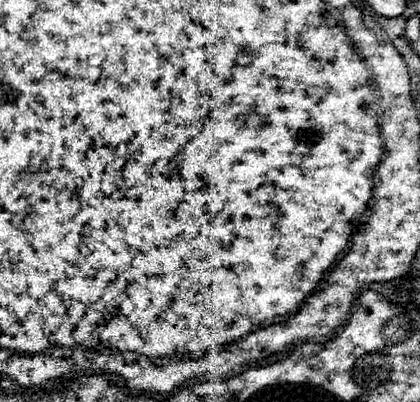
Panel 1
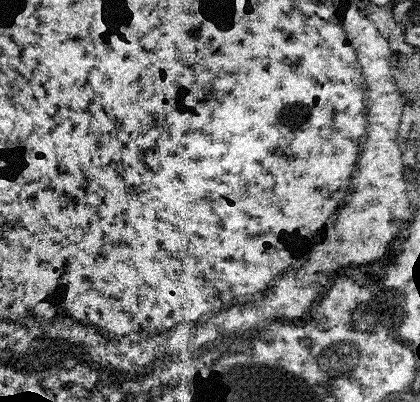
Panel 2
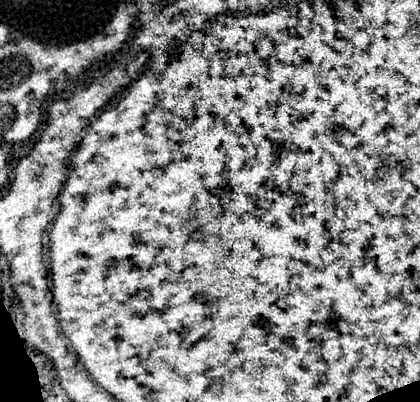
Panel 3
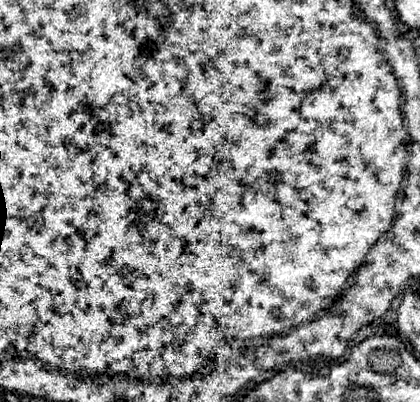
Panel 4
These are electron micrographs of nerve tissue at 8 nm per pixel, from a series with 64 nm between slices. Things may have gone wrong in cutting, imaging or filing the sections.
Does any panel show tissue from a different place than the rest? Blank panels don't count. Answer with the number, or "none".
none

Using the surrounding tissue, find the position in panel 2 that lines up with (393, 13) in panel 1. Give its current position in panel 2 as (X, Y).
(379, 0)

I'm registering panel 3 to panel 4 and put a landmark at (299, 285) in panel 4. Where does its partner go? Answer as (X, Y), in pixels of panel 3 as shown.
(110, 154)

